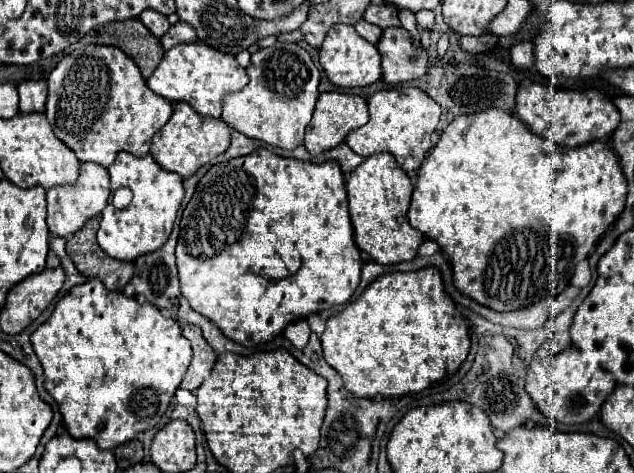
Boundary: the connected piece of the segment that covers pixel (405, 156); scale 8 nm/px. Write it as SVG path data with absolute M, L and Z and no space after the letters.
M419 88L381 90L375 92L367 100L367 104L369 104L369 122L347 134L345 142L349 144L349 148L363 158L377 152L389 152L395 156L397 164L403 170L407 172L417 170L433 146L431 134L439 124L439 114L441 114L439 104Z

